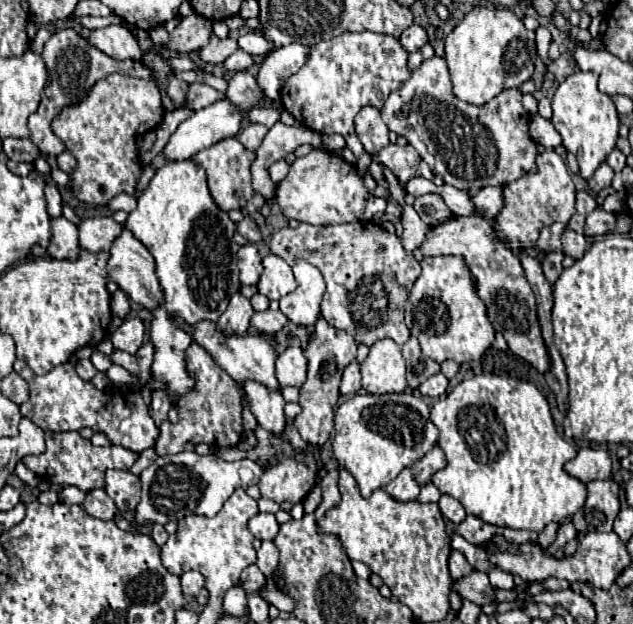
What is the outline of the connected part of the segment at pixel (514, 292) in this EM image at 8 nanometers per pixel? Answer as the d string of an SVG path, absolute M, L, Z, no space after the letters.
M451 217L449 221L433 227L425 243L421 245L423 255L463 255L471 267L471 273L477 277L477 291L487 303L489 319L495 331L503 333L509 349L531 363L539 373L551 369L551 357L547 353L545 341L541 337L541 327L537 321L537 303L523 275L523 267L513 251L493 237L493 227L483 217Z

